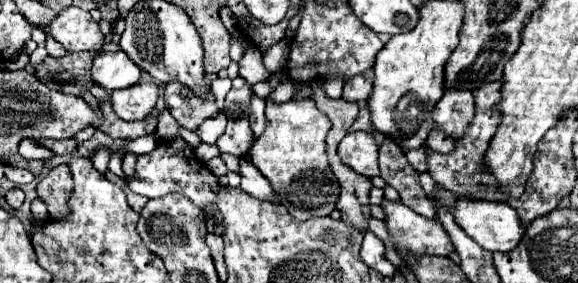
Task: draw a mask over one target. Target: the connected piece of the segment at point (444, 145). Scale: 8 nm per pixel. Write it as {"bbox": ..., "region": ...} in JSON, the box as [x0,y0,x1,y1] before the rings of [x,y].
{"bbox":[426,129,454,153],"region":[[[432,129],[428,134],[426,143],[429,147],[440,153],[450,153],[454,149],[454,141],[450,137],[446,137],[446,133],[442,129]]]}

